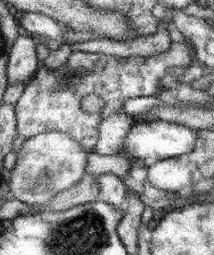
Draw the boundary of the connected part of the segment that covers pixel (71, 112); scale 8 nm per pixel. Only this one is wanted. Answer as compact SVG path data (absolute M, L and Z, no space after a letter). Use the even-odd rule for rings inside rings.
M173 42L171 48L166 52L151 56L132 56L123 58L117 55L106 55L103 53L88 53L76 50L68 62L62 65L60 69L48 68L42 65L36 71L36 74L28 80L22 97L16 102L16 113L18 120L18 132L26 140L42 133L58 131L59 133L68 133L73 139L80 141L85 147L85 151L94 152L100 140L101 124L106 120L108 115L114 113L126 113L124 101L130 97L150 97L158 93L162 87L162 77L168 73L170 67L188 67L192 63L192 45L188 43ZM86 95L100 95L104 99L104 110L98 114L86 112L82 108L82 99Z

